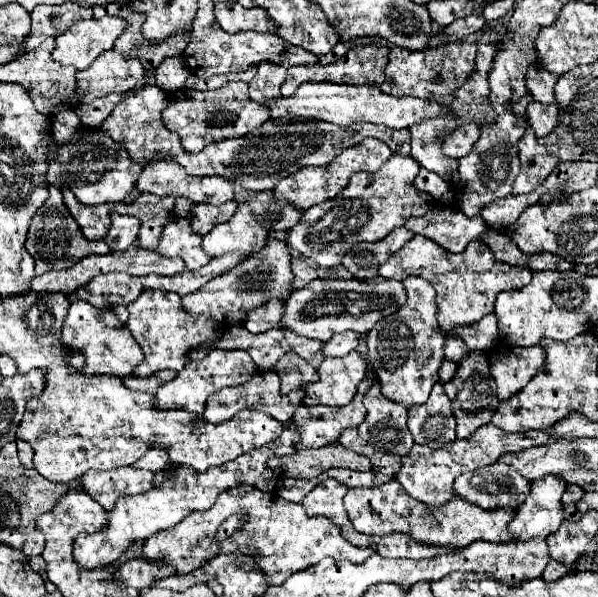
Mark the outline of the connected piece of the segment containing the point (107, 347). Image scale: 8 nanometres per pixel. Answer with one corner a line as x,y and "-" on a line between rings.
74,302
68,310
68,316
62,326
62,342
68,350
84,354
86,366
84,374
110,374
110,376
132,376
136,366
144,360
140,344
132,338
126,324
122,324
116,314
108,308
94,308
88,302

